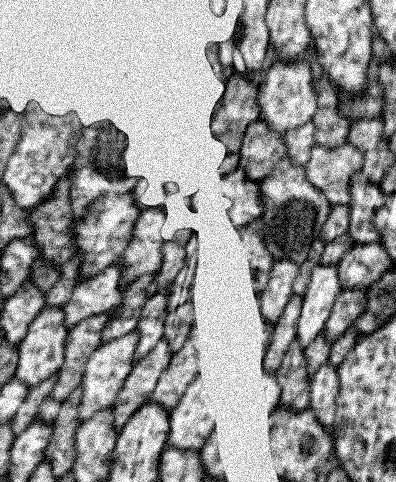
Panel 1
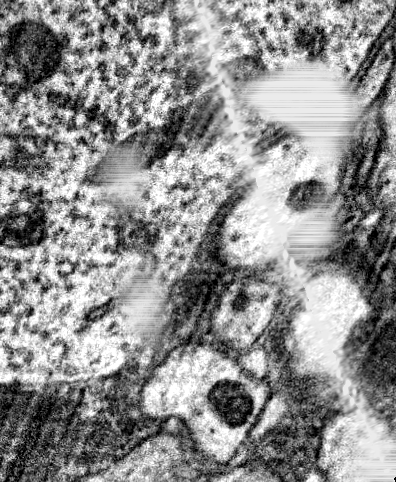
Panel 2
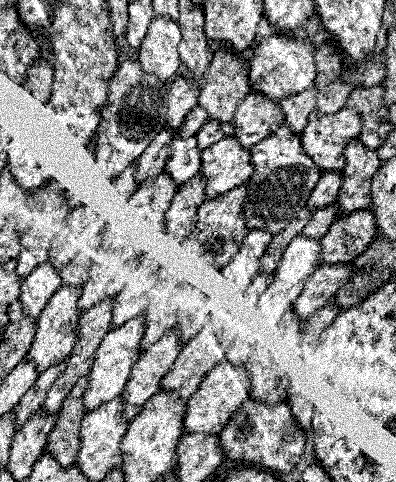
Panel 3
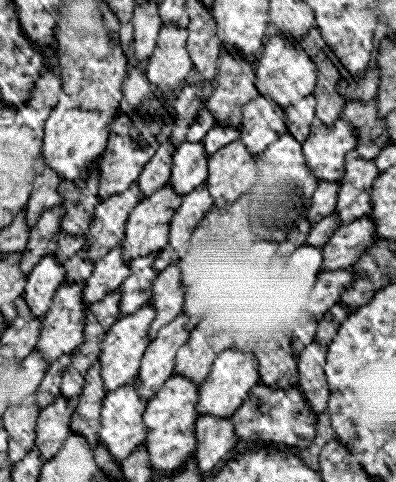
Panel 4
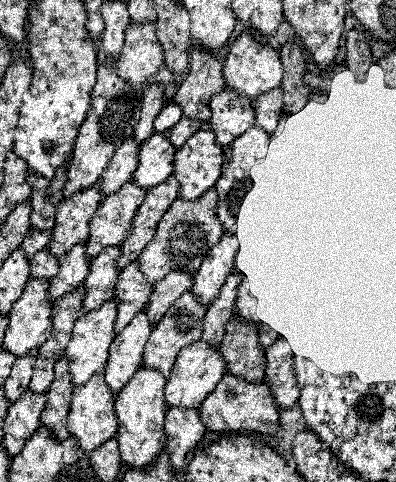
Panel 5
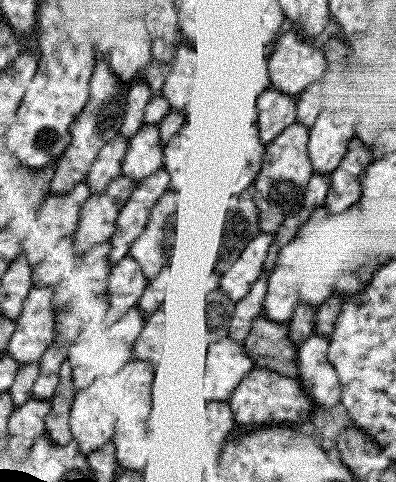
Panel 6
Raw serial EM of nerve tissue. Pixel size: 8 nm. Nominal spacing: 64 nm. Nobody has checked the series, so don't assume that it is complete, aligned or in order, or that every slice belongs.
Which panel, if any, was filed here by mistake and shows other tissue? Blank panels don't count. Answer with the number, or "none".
2

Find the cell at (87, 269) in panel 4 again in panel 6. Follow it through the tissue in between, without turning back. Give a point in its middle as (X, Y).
(48, 272)

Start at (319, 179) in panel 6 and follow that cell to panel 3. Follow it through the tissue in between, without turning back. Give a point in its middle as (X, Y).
(327, 189)

